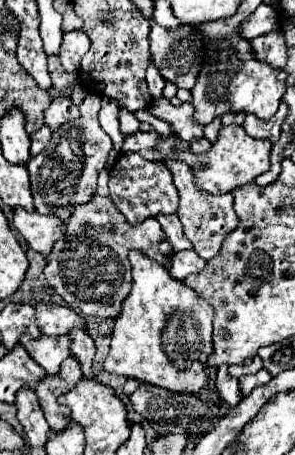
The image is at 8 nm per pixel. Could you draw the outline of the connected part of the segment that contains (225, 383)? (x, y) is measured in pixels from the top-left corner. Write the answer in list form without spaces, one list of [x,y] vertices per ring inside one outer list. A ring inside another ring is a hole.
[[[222,364],[222,366],[218,368],[216,390],[220,392],[220,396],[222,396],[230,406],[236,406],[236,404],[242,400],[242,392],[240,392],[238,380],[228,374],[228,366],[226,366],[226,364]]]

